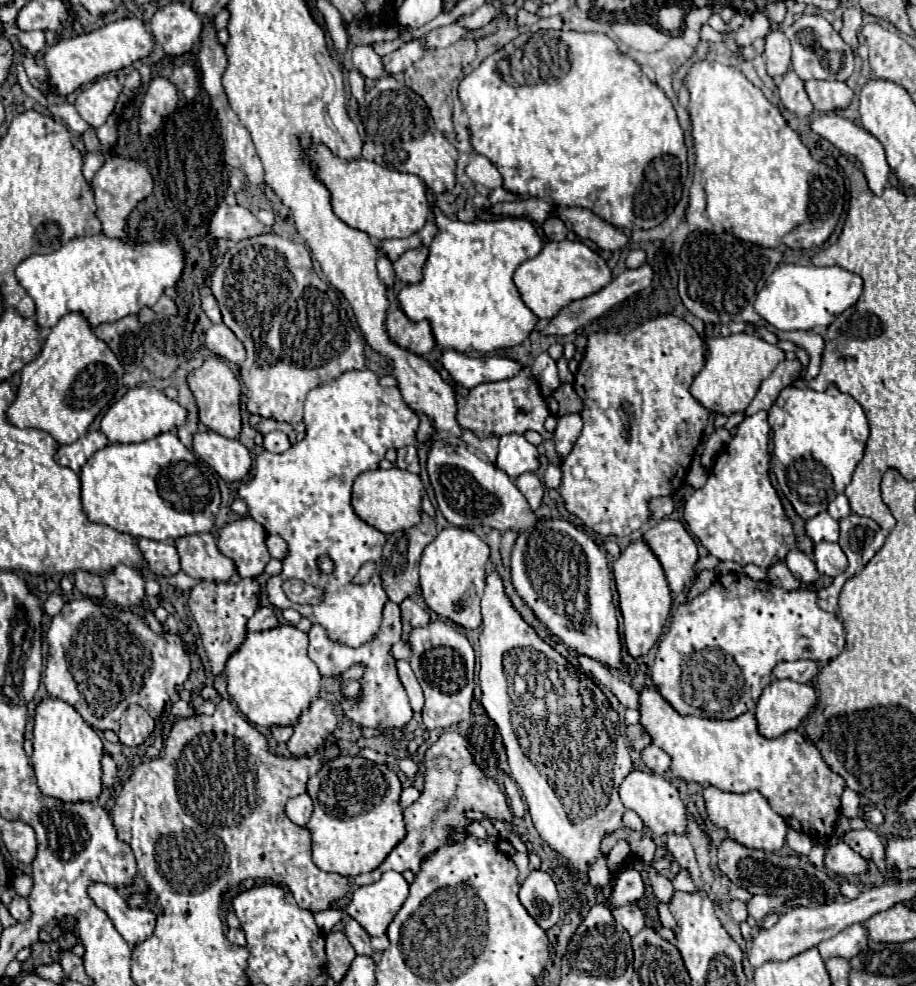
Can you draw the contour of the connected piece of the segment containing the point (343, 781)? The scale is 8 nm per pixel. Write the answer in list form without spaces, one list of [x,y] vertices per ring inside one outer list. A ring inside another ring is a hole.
[[[340,755],[338,759],[328,761],[308,781],[308,795],[314,801],[314,813],[306,827],[312,831],[314,863],[324,871],[340,873],[344,877],[356,877],[360,873],[368,873],[376,869],[388,857],[388,853],[406,837],[400,793],[402,793],[400,779],[388,767],[384,769],[378,763],[372,763],[364,757],[348,757],[348,755]]]

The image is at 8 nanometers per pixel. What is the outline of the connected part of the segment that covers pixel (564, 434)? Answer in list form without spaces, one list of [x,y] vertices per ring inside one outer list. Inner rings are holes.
[[[580,415],[558,417],[558,427],[554,429],[554,443],[556,443],[556,453],[560,455],[560,459],[568,457],[568,453],[572,451],[580,431],[582,431]]]

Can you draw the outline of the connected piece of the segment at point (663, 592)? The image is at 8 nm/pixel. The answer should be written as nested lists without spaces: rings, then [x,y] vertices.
[[[642,537],[634,539],[622,551],[622,555],[614,561],[612,569],[616,577],[618,595],[620,595],[620,611],[624,615],[624,643],[632,657],[640,657],[648,653],[650,647],[654,647],[654,643],[658,641],[664,629],[664,623],[672,607],[672,591],[668,587],[668,581],[658,557],[652,553],[652,549]]]

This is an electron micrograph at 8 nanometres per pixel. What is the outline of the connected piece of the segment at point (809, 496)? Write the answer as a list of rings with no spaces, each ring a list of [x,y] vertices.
[[[786,387],[768,411],[768,423],[772,429],[772,471],[778,485],[796,513],[802,519],[812,519],[826,511],[828,503],[850,483],[870,435],[866,413],[854,397],[836,387],[822,393]]]

